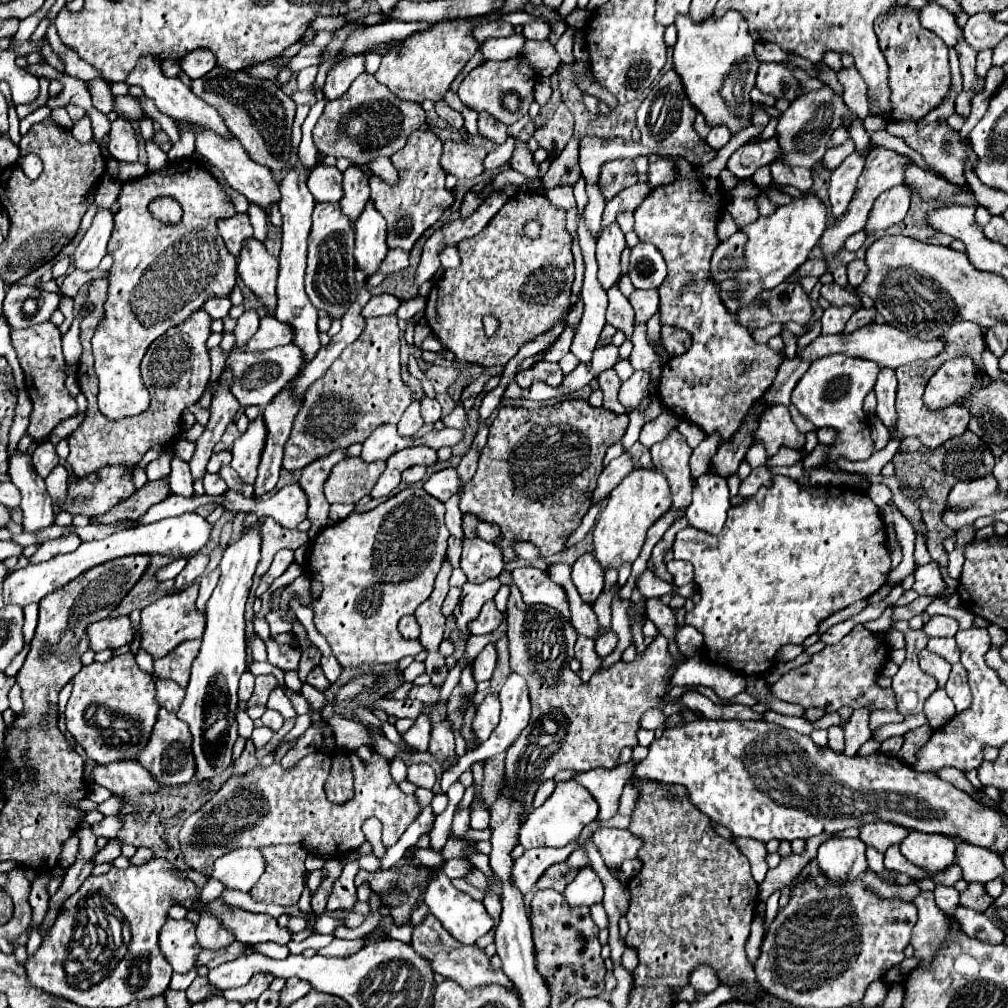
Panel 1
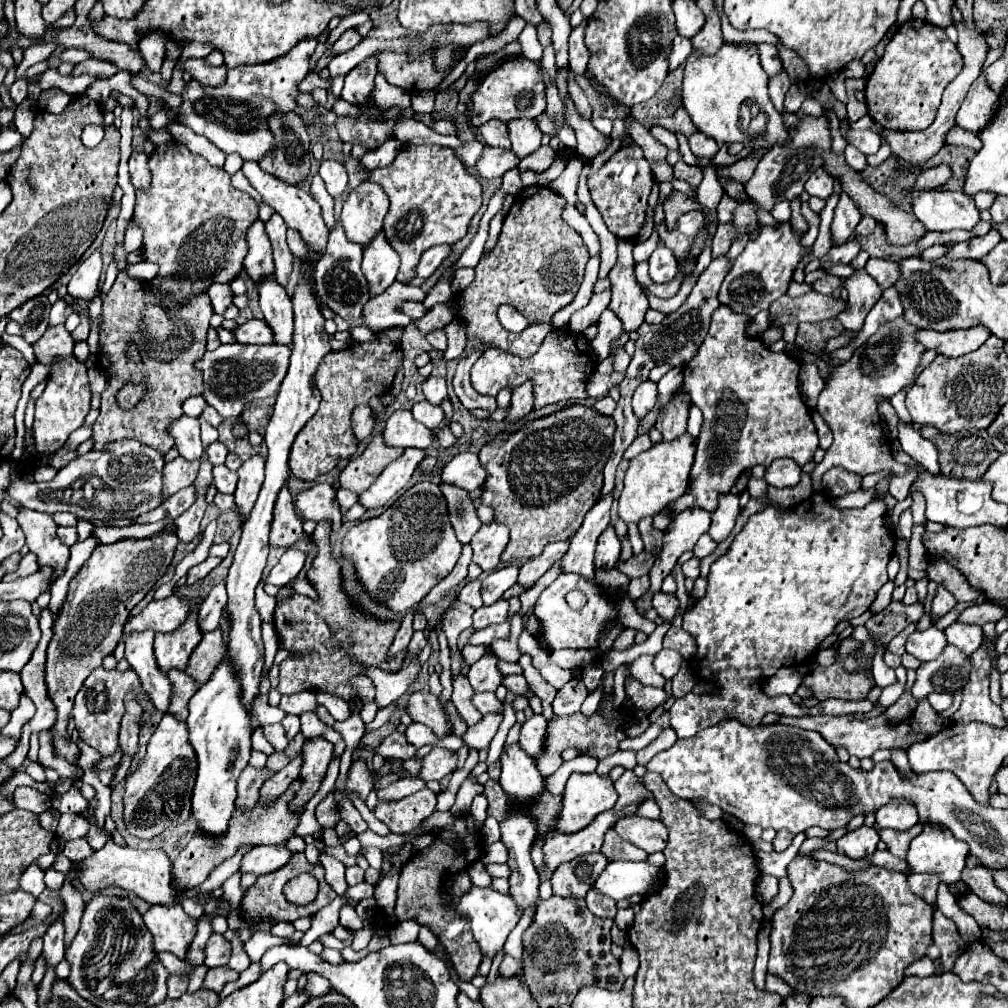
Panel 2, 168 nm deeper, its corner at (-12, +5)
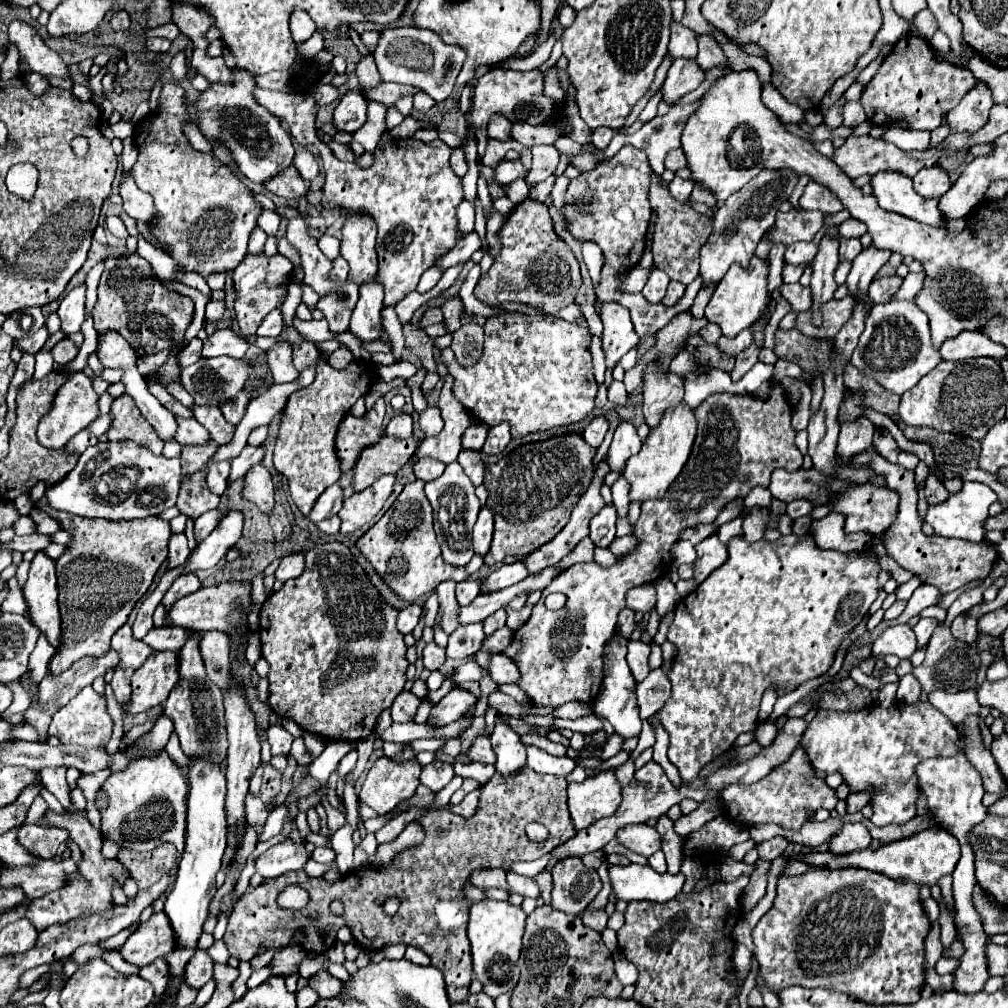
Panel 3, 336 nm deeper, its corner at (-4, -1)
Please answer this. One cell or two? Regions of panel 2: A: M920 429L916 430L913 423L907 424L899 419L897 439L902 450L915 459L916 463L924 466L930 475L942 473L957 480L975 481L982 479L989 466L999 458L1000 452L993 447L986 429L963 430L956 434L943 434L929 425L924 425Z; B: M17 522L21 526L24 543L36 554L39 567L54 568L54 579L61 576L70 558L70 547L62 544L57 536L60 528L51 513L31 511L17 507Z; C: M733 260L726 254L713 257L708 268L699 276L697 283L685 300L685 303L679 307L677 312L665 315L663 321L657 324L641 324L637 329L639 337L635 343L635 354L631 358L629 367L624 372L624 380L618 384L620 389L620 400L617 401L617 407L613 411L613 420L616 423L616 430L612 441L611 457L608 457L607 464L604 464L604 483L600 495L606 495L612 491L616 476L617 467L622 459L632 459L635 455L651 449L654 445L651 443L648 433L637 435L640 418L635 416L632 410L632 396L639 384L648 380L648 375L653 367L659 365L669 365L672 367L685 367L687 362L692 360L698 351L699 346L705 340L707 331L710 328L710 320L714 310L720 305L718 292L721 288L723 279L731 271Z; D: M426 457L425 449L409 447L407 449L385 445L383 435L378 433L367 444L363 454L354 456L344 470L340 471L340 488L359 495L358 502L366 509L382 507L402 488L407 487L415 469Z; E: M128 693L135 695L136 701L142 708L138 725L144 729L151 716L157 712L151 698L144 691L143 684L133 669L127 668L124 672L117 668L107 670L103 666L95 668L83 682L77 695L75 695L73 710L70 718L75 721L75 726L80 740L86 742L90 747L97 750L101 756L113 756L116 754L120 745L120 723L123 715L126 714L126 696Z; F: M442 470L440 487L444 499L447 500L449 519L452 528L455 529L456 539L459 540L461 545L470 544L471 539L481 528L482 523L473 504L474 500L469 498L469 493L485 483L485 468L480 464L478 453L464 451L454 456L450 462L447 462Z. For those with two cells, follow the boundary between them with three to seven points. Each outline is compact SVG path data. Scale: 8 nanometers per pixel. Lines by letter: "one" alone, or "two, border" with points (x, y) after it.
A: two, border (919, 430), (937, 450), (937, 463), (941, 472)
B: one
C: two, border (637, 435), (624, 450), (624, 458)
D: two, border (404, 449), (398, 458), (394, 459), (359, 495)
E: one
F: two, border (441, 483), (454, 484), (465, 488), (469, 492)

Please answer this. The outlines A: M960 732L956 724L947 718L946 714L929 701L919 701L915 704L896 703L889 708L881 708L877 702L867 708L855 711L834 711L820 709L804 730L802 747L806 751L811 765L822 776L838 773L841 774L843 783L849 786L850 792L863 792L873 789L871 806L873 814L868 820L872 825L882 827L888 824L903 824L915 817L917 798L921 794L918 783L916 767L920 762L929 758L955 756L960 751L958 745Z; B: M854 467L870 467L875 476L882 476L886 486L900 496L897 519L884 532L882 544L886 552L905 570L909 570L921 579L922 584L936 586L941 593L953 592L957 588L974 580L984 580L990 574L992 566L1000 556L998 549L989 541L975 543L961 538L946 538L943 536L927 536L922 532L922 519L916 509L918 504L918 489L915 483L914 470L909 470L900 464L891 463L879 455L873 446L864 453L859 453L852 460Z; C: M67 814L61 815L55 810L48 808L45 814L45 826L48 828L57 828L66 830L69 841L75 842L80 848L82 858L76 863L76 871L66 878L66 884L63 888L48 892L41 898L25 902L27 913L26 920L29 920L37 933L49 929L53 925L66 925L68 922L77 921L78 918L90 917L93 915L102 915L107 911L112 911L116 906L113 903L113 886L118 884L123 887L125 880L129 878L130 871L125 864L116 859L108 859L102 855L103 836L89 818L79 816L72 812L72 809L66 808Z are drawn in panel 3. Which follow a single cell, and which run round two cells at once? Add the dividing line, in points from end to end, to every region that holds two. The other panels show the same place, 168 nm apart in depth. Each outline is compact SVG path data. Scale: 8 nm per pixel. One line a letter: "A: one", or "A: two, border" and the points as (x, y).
A: one
B: one
C: one

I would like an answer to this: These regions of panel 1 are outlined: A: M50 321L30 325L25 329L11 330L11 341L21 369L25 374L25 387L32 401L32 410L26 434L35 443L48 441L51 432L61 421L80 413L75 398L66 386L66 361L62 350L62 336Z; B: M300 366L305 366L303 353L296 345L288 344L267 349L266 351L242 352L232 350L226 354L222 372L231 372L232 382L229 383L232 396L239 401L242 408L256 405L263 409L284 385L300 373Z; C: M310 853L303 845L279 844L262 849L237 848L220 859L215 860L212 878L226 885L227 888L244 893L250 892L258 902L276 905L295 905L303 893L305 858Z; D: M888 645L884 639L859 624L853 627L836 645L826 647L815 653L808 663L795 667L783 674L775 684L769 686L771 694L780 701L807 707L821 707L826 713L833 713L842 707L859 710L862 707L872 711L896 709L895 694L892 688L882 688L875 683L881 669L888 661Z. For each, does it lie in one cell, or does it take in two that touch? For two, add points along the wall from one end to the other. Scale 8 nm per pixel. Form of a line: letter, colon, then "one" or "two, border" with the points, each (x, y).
A: one
B: one
C: two, border (260, 850), (265, 859), (266, 867), (250, 888), (250, 891)
D: one

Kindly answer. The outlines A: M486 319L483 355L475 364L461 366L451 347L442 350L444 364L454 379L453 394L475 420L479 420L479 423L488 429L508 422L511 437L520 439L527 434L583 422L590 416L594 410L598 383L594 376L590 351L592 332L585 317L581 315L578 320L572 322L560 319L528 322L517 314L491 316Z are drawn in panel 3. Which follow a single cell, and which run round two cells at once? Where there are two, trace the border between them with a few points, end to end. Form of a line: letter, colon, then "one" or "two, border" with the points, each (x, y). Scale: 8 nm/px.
A: one

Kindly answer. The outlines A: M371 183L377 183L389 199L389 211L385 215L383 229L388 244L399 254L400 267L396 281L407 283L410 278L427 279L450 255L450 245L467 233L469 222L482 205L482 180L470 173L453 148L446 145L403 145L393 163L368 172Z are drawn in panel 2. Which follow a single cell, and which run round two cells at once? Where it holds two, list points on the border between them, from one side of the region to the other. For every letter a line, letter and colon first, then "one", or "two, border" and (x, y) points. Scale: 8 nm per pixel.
A: two, border (449, 245), (442, 243), (429, 247), (418, 259), (414, 269), (416, 276)

